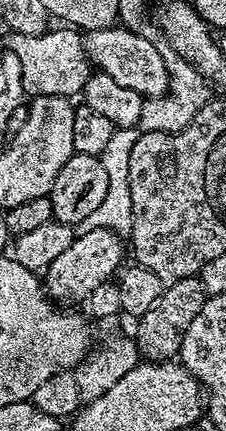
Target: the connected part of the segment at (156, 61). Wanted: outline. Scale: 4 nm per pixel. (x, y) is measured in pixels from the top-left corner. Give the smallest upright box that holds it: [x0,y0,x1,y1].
[83,24,171,100]

